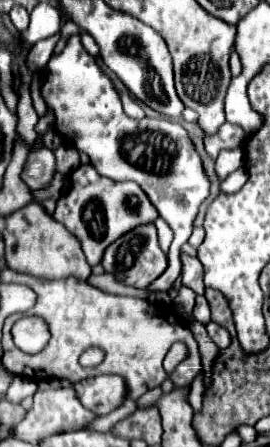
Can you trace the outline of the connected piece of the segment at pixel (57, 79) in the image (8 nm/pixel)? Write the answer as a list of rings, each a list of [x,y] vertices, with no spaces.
[[[78,35],[68,37],[64,51],[50,59],[42,77],[40,91],[46,105],[54,109],[54,131],[78,151],[86,153],[100,175],[114,181],[136,181],[148,195],[152,205],[158,209],[160,217],[174,231],[174,241],[168,253],[168,267],[148,288],[128,287],[108,273],[90,275],[88,281],[104,291],[143,299],[150,292],[170,290],[172,283],[180,275],[180,245],[188,241],[198,209],[210,195],[210,179],[202,167],[202,157],[196,151],[188,131],[180,123],[166,119],[130,119],[122,111],[120,95],[114,89],[110,77],[100,69],[96,57],[92,57],[84,49]]]

